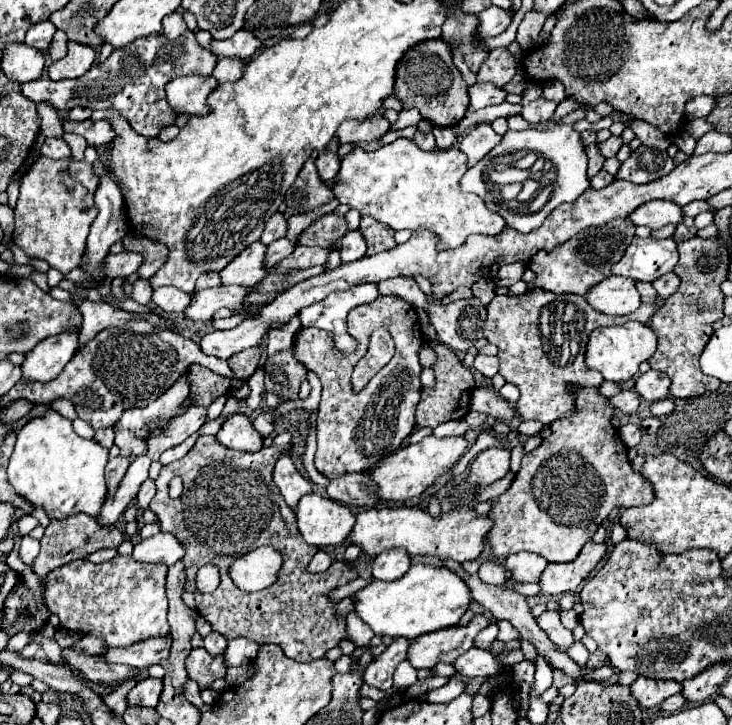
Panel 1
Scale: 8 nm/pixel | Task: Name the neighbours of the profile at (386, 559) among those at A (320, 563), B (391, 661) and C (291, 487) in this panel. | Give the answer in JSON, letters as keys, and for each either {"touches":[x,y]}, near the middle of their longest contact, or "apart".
{"A":"apart","B":"apart","C":"apart"}

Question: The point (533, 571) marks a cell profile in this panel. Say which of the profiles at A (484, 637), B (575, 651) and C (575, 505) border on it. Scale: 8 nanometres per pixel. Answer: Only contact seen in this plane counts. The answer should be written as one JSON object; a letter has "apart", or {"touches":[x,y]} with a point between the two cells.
{"A":"apart","B":"apart","C":{"touches":[529,552]}}

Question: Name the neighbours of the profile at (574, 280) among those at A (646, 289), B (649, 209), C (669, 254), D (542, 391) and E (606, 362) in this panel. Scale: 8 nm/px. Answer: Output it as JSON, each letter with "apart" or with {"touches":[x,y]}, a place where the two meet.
{"A":"apart","B":{"touches":[631,221]},"C":{"touches":[622,256]},"D":{"touches":[557,293]},"E":"apart"}

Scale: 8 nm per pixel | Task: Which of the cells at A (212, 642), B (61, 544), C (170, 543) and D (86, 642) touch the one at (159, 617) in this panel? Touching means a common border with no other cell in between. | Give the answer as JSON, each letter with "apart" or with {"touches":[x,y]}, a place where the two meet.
{"A":"apart","B":{"touches":[60,568]},"C":{"touches":[148,562]},"D":{"touches":[97,634]}}

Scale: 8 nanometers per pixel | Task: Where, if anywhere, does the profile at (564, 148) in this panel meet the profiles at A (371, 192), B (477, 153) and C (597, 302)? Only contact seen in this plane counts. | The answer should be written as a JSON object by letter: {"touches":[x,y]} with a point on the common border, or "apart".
{"A":{"touches":[481,198]},"B":{"touches":[487,153]},"C":"apart"}

